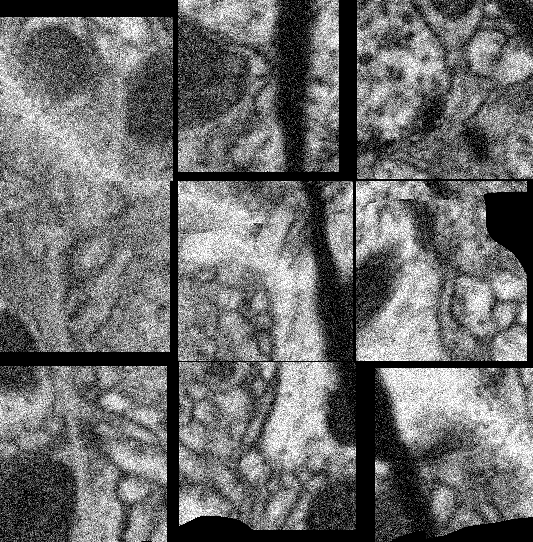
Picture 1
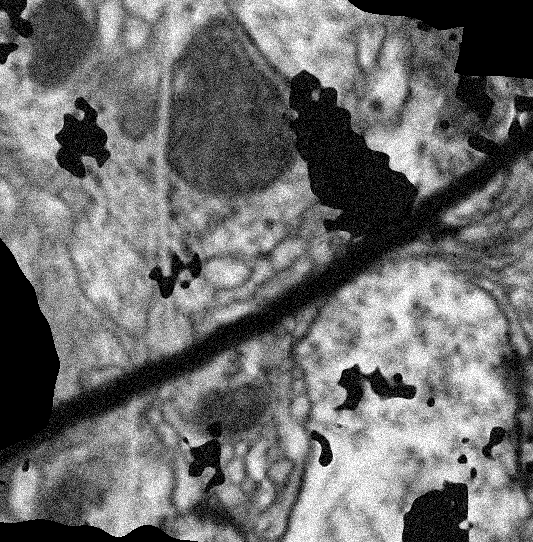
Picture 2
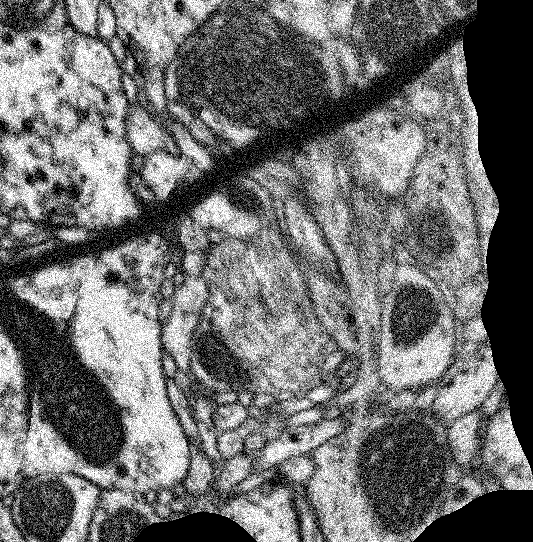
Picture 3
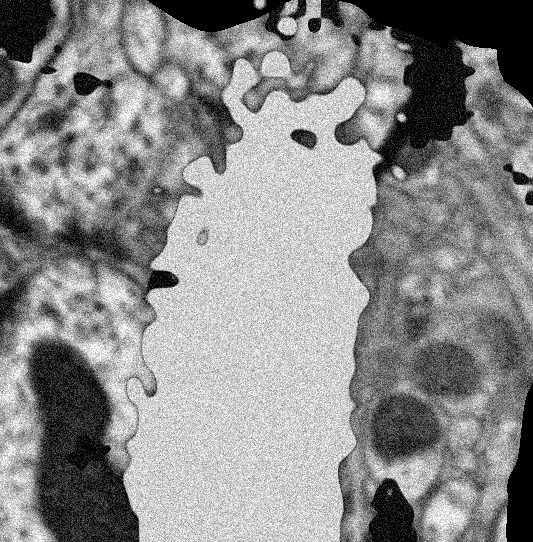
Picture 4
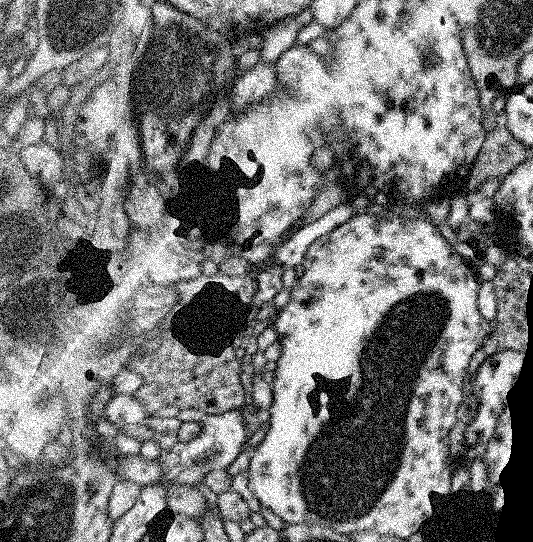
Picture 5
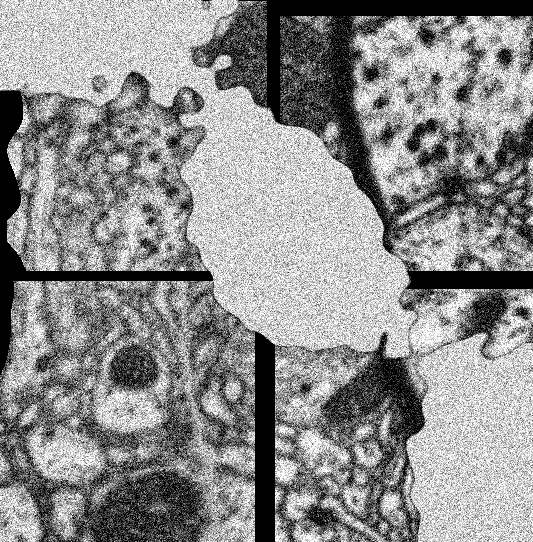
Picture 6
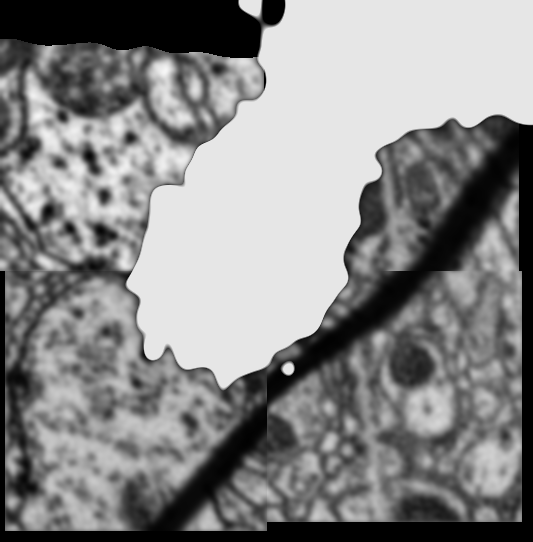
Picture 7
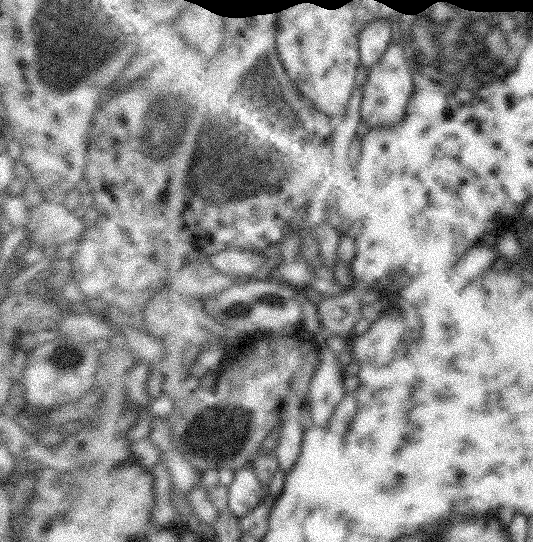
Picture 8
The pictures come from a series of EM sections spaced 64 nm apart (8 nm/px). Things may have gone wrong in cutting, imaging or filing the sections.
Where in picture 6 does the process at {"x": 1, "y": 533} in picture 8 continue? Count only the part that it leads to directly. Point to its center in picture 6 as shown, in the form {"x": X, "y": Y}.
{"x": 64, "y": 501}

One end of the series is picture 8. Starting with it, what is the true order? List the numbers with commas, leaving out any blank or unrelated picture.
8, 2, 7, 6, 3, 1, 4, 5

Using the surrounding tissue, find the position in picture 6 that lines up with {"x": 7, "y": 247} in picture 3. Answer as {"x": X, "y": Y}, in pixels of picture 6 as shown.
{"x": 502, "y": 203}

